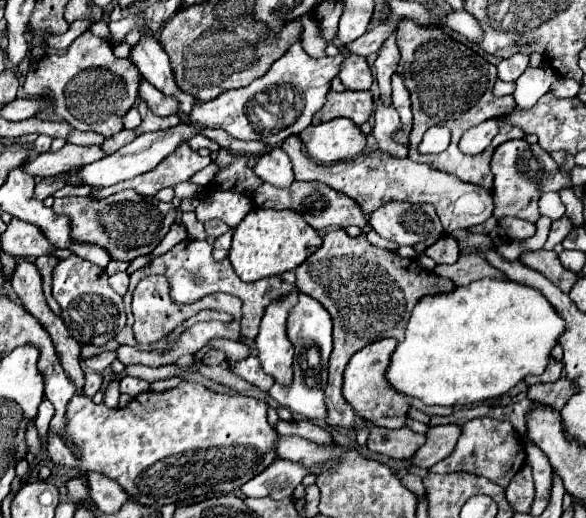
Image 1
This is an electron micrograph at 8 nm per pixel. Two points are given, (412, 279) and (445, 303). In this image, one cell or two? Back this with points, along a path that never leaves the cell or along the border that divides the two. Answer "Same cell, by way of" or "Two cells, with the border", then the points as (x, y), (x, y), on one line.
Two cells, with the border (398, 343), (403, 342), (405, 339), (405, 330), (407, 329), (409, 318), (411, 318), (411, 312), (421, 298), (428, 295), (452, 292), (456, 287)

